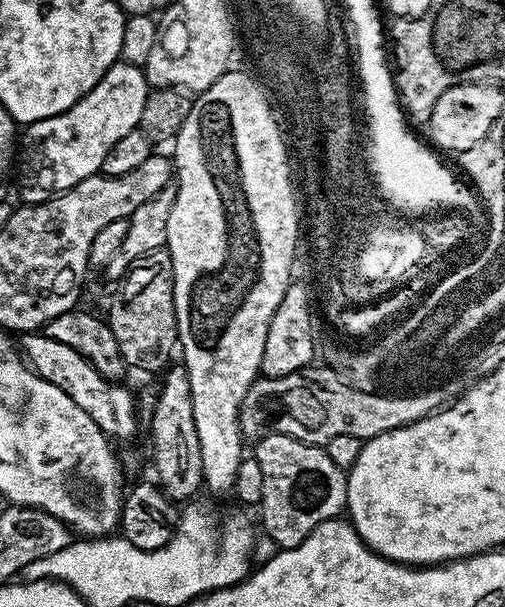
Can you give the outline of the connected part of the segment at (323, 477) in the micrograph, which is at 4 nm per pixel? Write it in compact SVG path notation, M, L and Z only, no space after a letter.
M264 435L256 440L252 458L259 461L263 469L263 497L259 504L261 523L265 526L264 534L269 536L276 546L288 549L299 545L323 521L338 518L347 507L347 475L331 457L327 457L324 446L315 443L304 443L295 437L286 435Z

